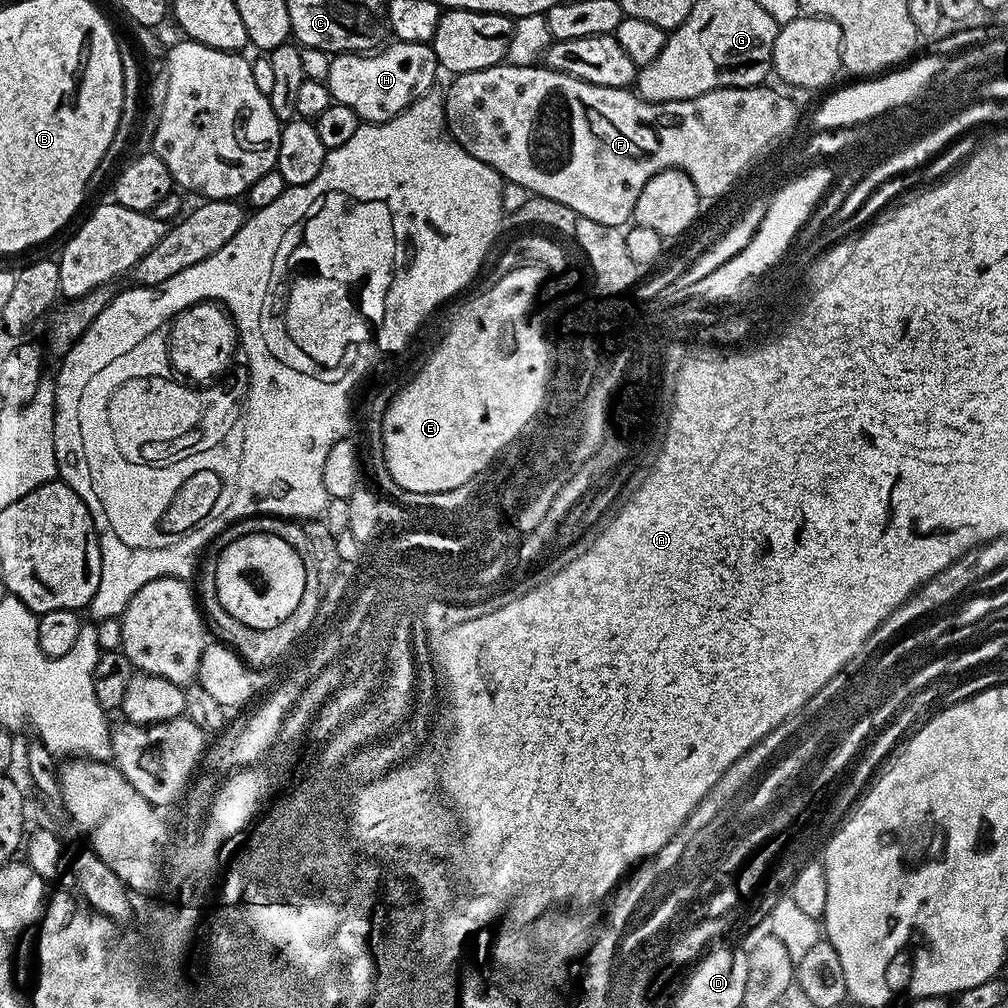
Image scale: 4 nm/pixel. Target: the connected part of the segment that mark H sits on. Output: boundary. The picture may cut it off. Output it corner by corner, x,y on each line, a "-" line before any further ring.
396,40
371,54
335,53
326,83
335,103
350,106
350,110
354,110
361,121
381,124
407,112
416,100
433,91
435,84
432,83
436,80
436,72
438,73
438,65
431,43

